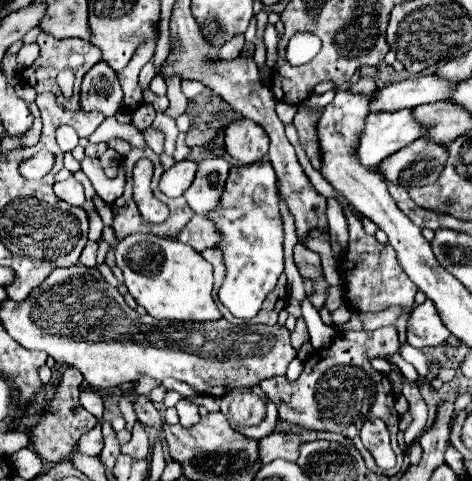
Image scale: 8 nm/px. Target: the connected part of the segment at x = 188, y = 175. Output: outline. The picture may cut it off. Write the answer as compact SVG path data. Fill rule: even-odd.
M184 160L176 162L172 168L164 170L160 178L160 192L166 194L168 198L178 198L186 192L186 188L192 184L194 174L196 174L198 164L194 160Z

